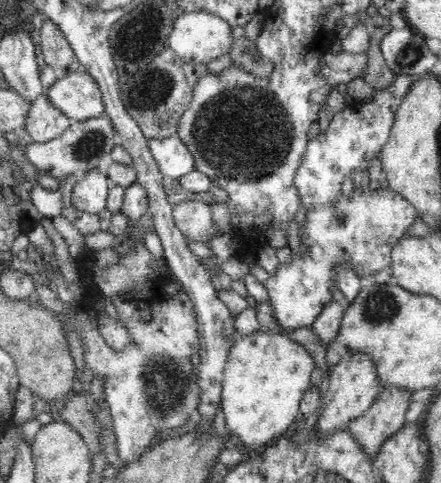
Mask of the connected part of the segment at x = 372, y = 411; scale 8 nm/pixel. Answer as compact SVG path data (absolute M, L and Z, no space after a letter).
M386 387L365 413L347 424L352 437L371 460L376 458L385 440L405 425L412 393L402 387Z

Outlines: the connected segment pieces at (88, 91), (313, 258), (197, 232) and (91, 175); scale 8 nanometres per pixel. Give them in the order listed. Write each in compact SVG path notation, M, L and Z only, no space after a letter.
M88 72L68 73L43 92L48 100L74 122L97 118L105 112L102 91Z
M354 189L348 197L340 195L333 205L314 207L310 209L302 229L303 239L301 248L304 254L300 258L292 257L290 264L279 264L274 274L271 274L265 282L269 301L273 308L273 314L277 323L283 327L282 335L286 335L286 328L302 328L313 326L313 322L322 310L332 302L330 288L336 286L336 268L343 263L350 263L352 269L361 278L363 283L372 281L372 276L380 270L390 269L392 263L392 248L403 237L406 228L410 228L418 220L418 209L411 205L406 198L386 189Z
M190 199L173 206L172 217L176 227L192 242L211 240L218 234L216 222L212 217L210 203Z
M98 169L87 170L74 184L72 204L84 213L98 214L106 208L110 187L108 175Z

